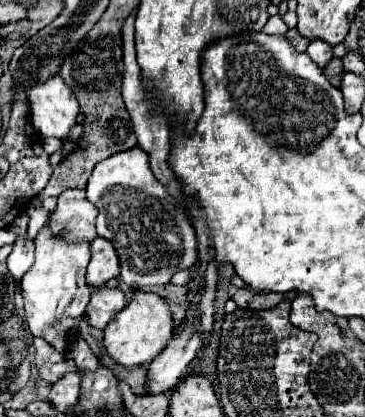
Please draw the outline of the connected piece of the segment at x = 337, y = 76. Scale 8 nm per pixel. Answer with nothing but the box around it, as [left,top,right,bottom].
[323,58,343,86]

